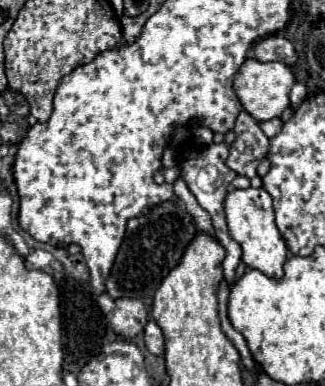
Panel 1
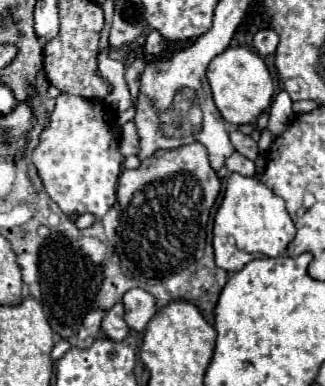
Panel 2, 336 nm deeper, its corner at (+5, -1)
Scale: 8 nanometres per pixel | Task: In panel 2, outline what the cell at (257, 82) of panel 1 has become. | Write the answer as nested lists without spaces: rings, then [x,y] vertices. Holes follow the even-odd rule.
[[[242,46],[226,48],[210,62],[206,78],[212,88],[214,104],[228,124],[234,124],[234,126],[252,124],[272,102],[274,84],[272,84],[270,72],[264,60],[258,54],[250,52],[248,48],[242,48]]]

